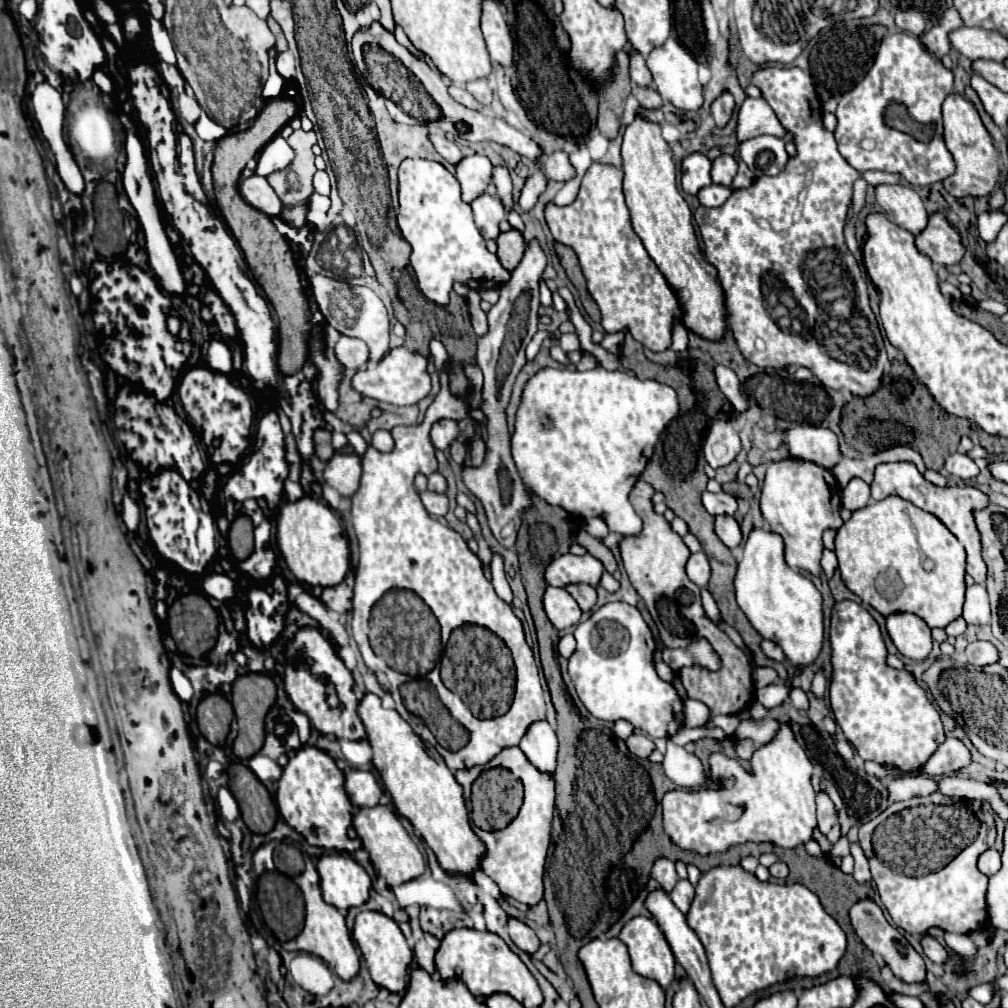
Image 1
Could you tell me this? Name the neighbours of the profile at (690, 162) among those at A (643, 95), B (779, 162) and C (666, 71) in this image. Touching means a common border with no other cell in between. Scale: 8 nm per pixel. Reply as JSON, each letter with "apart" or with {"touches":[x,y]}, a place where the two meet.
{"A":"apart","B":"apart","C":"apart"}

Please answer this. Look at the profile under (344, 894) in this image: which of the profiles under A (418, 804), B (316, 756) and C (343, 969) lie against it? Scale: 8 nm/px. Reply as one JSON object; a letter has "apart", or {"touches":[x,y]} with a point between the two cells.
{"A":"apart","B":{"touches":[338,852]},"C":{"touches":[325,900]}}

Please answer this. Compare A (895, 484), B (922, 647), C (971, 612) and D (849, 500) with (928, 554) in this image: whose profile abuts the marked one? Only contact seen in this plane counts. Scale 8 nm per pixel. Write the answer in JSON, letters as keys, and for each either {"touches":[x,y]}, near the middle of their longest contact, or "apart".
{"A":{"touches":[936,518]},"B":{"touches":[914,614]},"C":{"touches":[964,600]},"D":{"touches":[862,507]}}

